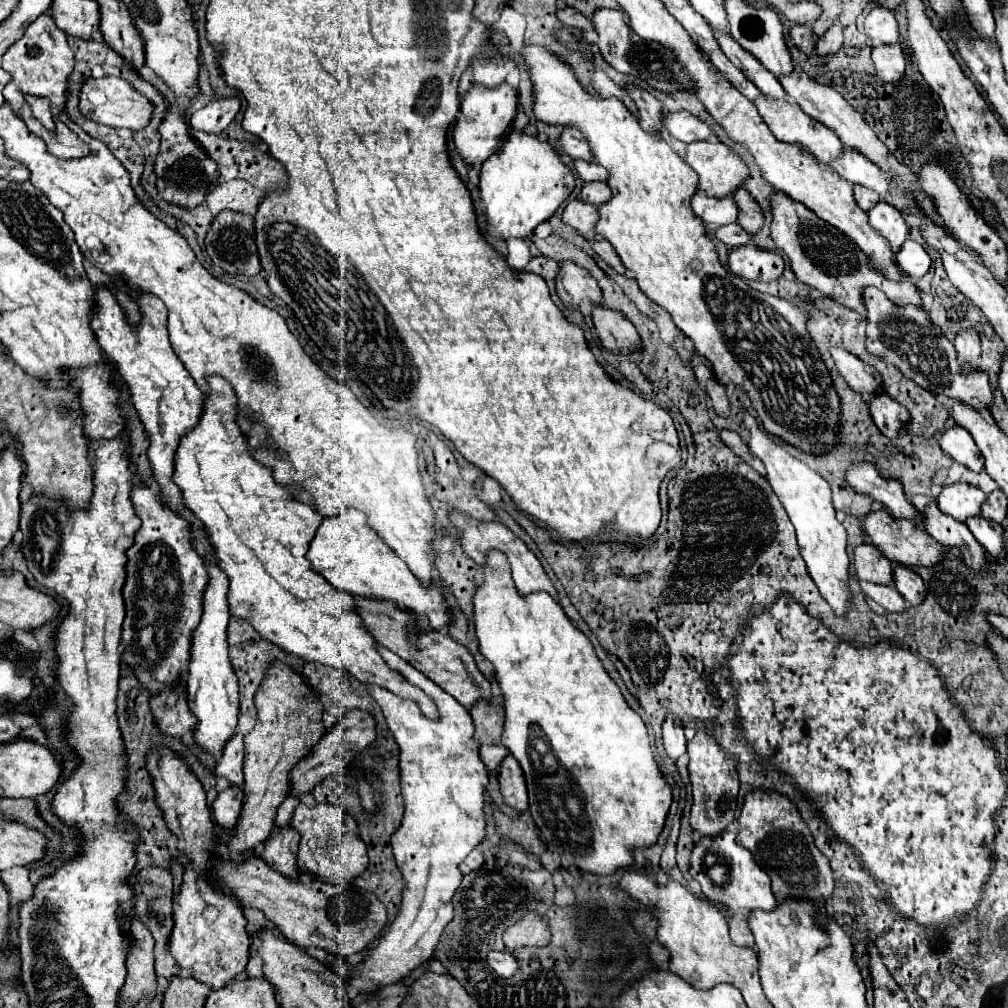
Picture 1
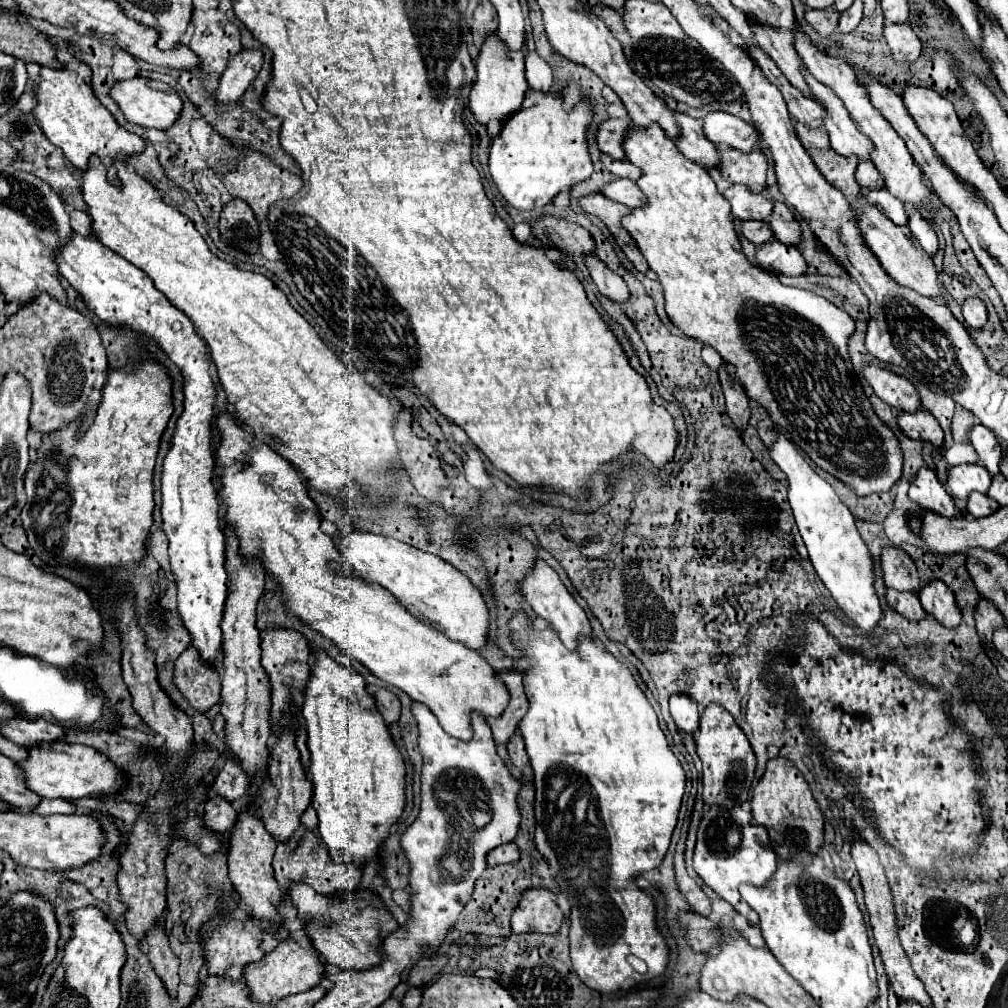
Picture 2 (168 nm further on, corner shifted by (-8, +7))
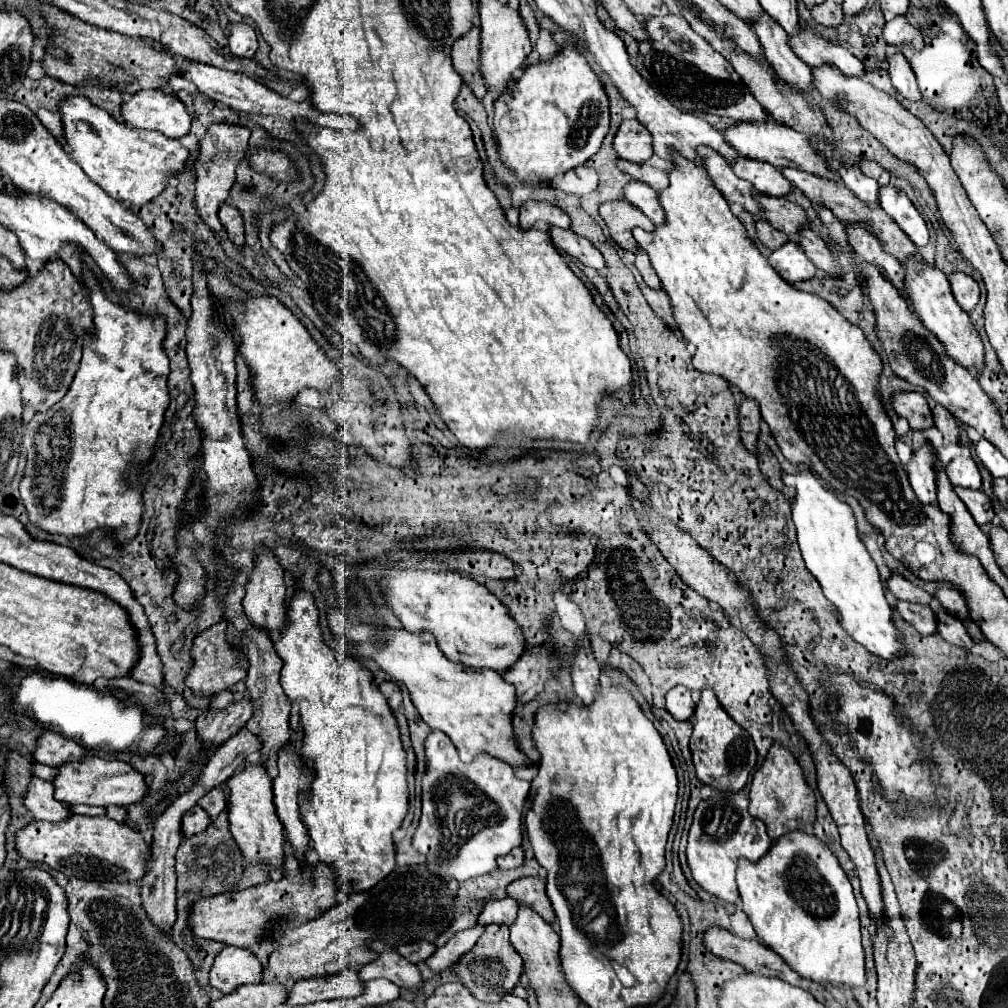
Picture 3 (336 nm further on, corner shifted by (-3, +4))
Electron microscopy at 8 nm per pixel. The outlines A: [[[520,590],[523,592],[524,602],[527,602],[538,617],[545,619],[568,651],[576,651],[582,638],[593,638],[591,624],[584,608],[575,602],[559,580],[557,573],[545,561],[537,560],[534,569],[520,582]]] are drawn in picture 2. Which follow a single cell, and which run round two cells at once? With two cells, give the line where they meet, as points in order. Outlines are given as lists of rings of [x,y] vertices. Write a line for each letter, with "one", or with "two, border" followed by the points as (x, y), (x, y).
A: one

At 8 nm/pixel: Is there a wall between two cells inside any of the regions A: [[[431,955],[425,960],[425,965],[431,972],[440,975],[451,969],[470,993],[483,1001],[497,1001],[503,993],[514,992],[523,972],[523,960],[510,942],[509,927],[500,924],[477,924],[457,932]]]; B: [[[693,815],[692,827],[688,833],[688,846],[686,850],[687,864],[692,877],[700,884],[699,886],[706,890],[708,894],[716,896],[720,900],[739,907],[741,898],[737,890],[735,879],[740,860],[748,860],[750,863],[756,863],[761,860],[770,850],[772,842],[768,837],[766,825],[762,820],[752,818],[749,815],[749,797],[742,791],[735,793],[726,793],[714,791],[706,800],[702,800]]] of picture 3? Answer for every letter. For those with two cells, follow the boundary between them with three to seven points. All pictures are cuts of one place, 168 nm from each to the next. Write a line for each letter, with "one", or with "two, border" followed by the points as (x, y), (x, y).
A: two, border (484, 926), (475, 943), (455, 962), (452, 968)
B: one

